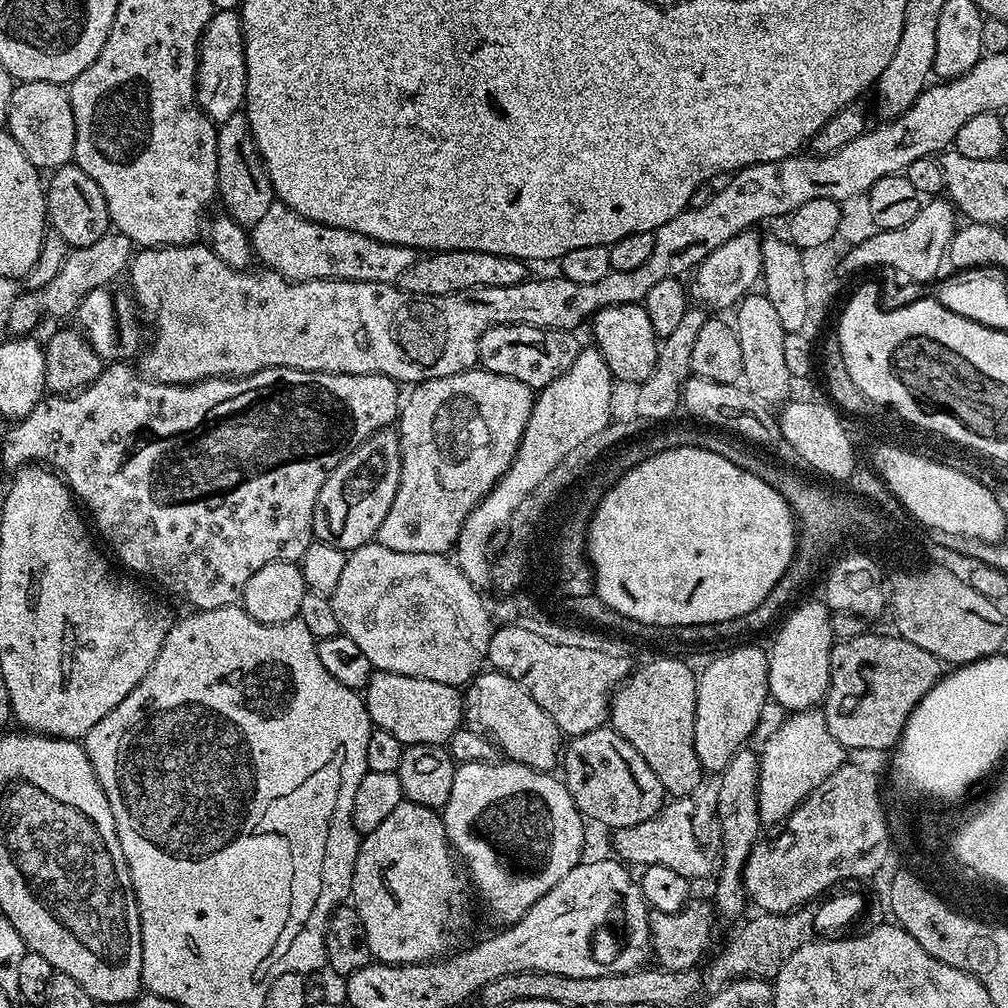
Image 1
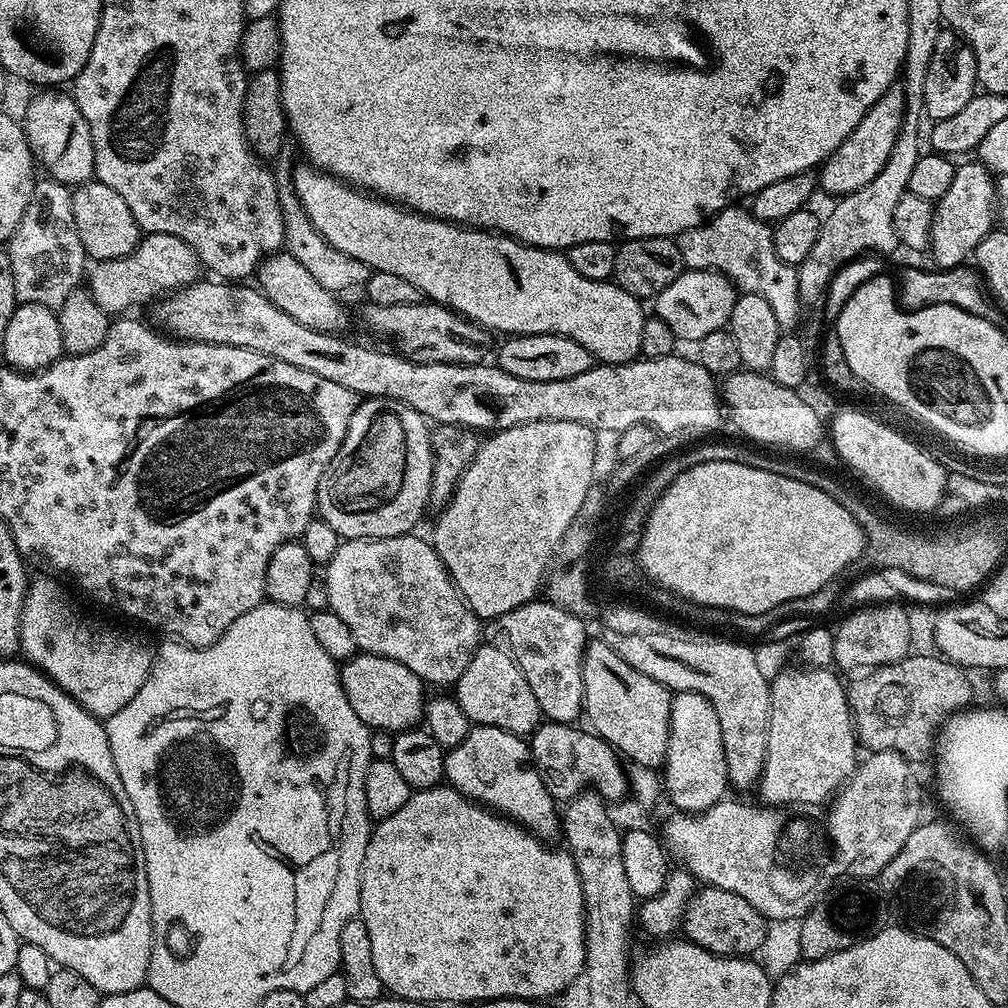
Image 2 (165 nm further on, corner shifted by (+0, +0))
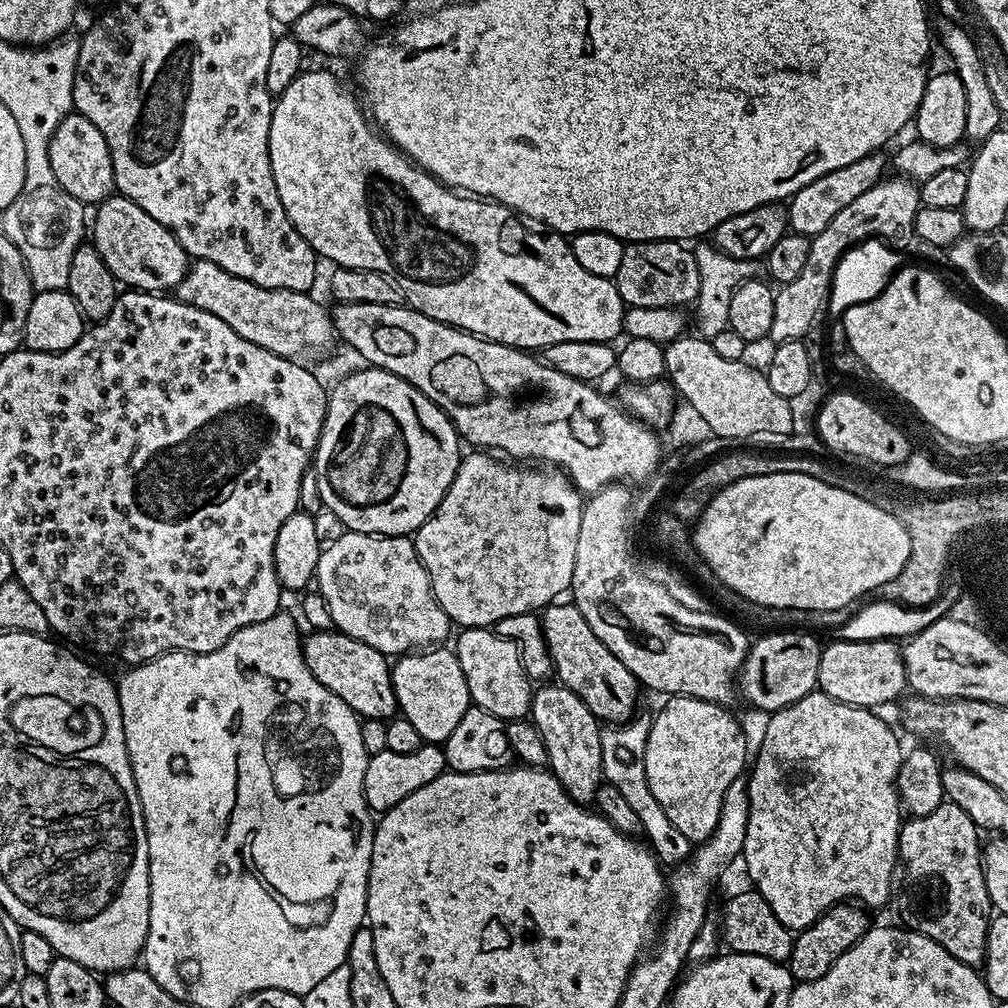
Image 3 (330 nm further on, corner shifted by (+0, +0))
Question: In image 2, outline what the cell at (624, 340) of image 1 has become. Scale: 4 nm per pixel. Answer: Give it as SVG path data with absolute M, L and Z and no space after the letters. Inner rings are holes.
M307 162L293 167L292 185L306 216L314 222L314 230L318 230L330 246L342 250L342 254L350 254L350 258L358 258L358 262L366 262L373 272L398 274L398 278L406 278L410 286L418 286L421 297L465 316L481 329L504 332L505 337L534 334L568 336L578 342L578 346L586 346L593 361L601 364L625 364L640 356L642 326L646 319L646 311L640 305L643 303L614 282L582 278L582 274L570 266L563 251L535 248L499 232L454 224L451 220L435 220L433 216L424 216L407 206L393 204L383 196L353 188Z

